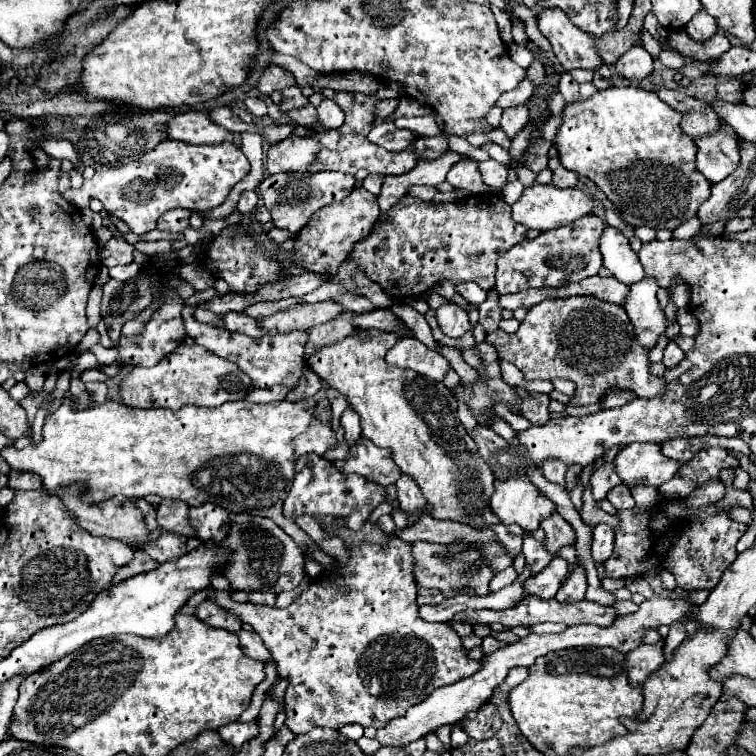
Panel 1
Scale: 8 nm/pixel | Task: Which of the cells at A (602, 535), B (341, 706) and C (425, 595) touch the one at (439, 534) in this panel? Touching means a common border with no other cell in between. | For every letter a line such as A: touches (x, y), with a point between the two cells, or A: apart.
A: apart
B: touches (392, 533)
C: apart

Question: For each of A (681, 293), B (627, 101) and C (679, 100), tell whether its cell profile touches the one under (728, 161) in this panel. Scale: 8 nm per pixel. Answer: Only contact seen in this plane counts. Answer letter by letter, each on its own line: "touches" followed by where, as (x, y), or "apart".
A: apart
B: touches (696, 165)
C: touches (707, 133)

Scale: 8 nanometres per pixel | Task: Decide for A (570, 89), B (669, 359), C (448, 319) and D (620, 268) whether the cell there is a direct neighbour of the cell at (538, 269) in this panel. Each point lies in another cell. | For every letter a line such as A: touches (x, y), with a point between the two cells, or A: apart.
A: apart
B: apart
C: apart
D: touches (598, 245)

